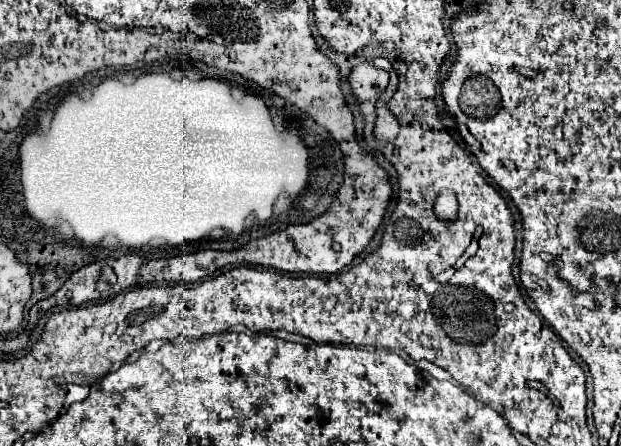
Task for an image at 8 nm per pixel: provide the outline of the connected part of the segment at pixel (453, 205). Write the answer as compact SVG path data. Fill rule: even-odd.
M442 190L438 198L434 200L434 214L438 216L440 222L456 222L456 212L458 212L458 198L454 190Z

